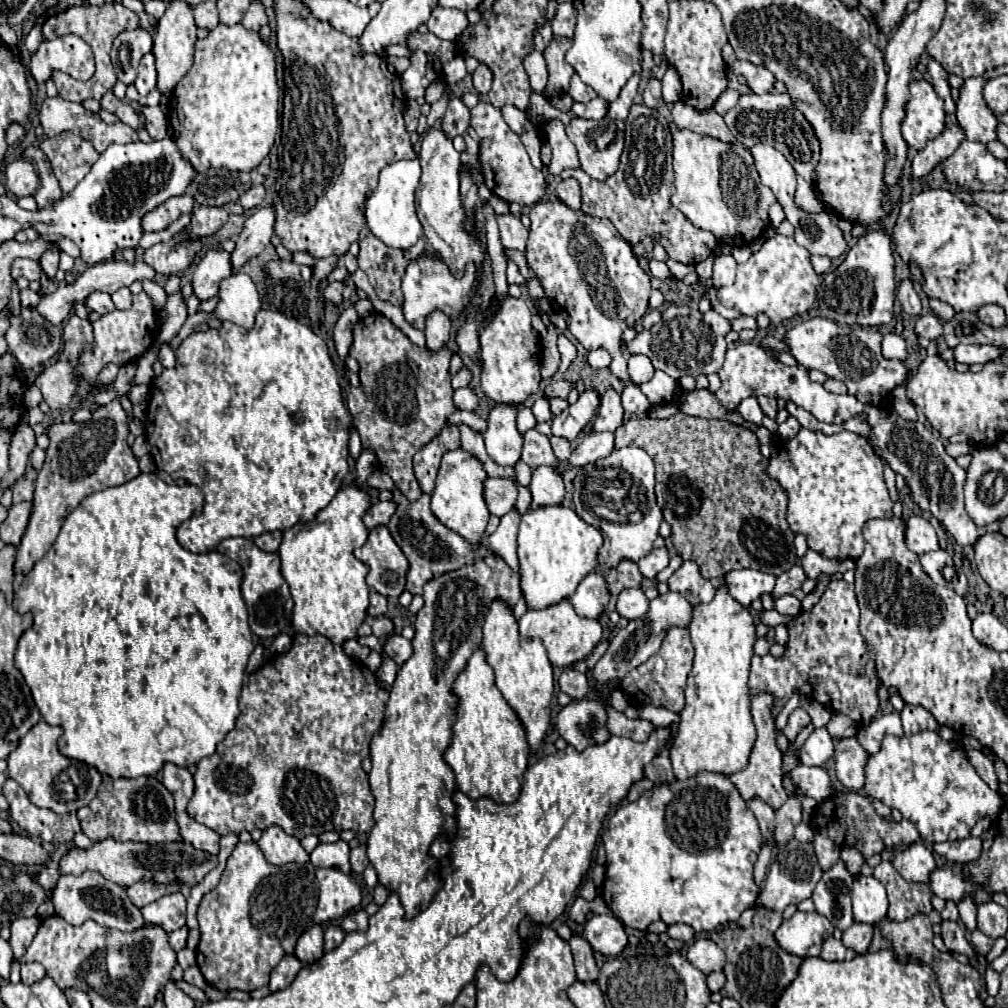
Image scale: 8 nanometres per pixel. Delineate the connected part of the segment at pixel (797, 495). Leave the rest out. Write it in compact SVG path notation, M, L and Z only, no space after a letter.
M801 428L793 440L781 446L777 458L771 458L767 472L789 496L789 528L795 534L805 534L809 548L821 556L857 560L865 548L863 524L873 518L893 516L893 502L883 478L883 462L859 434L843 430L825 436Z

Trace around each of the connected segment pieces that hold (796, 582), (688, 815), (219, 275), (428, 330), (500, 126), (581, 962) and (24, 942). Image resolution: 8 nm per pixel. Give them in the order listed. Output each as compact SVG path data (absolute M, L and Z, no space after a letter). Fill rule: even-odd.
M799 564L793 566L789 572L785 572L785 574L781 574L777 578L777 584L775 584L775 590L773 590L773 598L779 598L783 594L793 594L797 588L801 588L805 578L807 576L805 576L803 568Z
M705 770L705 772L697 772L697 776L693 776L689 780L675 780L675 782L661 784L661 786L655 786L655 788L647 790L639 800L617 806L617 810L609 816L609 822L607 822L607 828L605 828L605 832L601 836L601 840L603 840L603 846L607 850L607 874L605 874L605 884L603 884L603 900L609 906L609 910L625 926L635 928L639 932L645 932L649 928L649 924L655 922L655 920L663 920L665 924L685 922L685 924L693 926L695 932L713 932L713 930L725 928L729 922L739 920L743 910L751 908L755 904L755 900L757 900L759 886L753 882L753 864L759 858L763 836L761 836L761 830L759 830L757 818L749 810L747 802L741 798L735 784L725 774Z
M211 244L203 258L195 266L193 292L199 300L209 300L217 294L219 282L233 274L231 252L225 252L219 244Z
M435 310L425 318L425 330L423 332L427 338L427 348L435 352L443 344L447 344L449 336L451 336L451 318L445 312Z
M479 102L471 110L471 128L477 132L477 136L481 140L479 142L481 144L479 162L483 166L483 178L485 178L487 188L493 194L497 194L499 198L503 198L505 202L517 202L521 206L533 206L535 202L539 202L545 194L545 178L543 178L541 170L531 166L523 142L505 124L501 110L495 108L493 104Z
M573 932L571 940L571 950L575 956L575 968L577 968L577 978L579 980L595 980L599 974L599 968L593 958L593 948L585 940L583 932Z
M38 916L31 918L17 918L13 924L11 924L11 944L14 958L23 956L23 952L27 950L27 946L31 944L33 936L37 934L39 930L41 920Z

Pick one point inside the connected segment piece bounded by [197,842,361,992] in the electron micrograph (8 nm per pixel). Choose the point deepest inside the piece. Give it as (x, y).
(252, 918)

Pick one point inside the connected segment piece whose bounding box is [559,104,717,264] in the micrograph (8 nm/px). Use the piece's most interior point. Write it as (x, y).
(636, 198)

